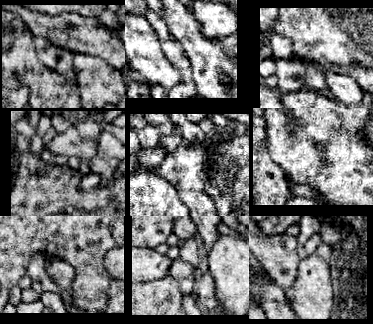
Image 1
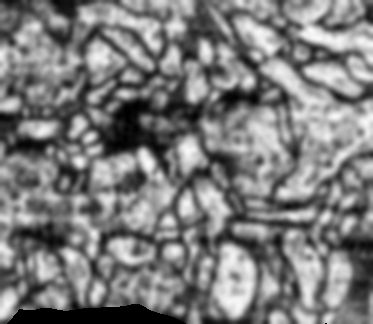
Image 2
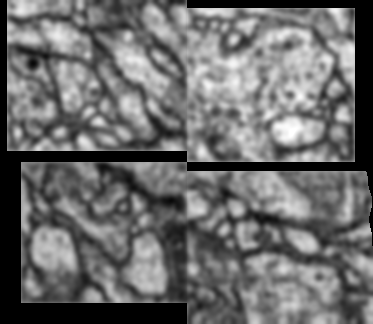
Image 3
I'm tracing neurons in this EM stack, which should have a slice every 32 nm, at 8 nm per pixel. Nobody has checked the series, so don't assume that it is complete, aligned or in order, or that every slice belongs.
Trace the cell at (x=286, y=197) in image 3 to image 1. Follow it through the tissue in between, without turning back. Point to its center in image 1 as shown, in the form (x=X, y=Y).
(x=351, y=22)

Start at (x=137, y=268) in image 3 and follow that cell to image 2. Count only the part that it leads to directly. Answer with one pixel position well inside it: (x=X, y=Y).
(x=339, y=268)

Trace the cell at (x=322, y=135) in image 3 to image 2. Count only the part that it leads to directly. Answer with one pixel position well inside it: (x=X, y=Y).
(x=130, y=250)

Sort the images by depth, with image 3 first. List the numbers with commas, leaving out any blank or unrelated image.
3, 1, 2

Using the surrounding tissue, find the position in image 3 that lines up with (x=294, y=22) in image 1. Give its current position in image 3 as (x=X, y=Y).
(x=247, y=182)

